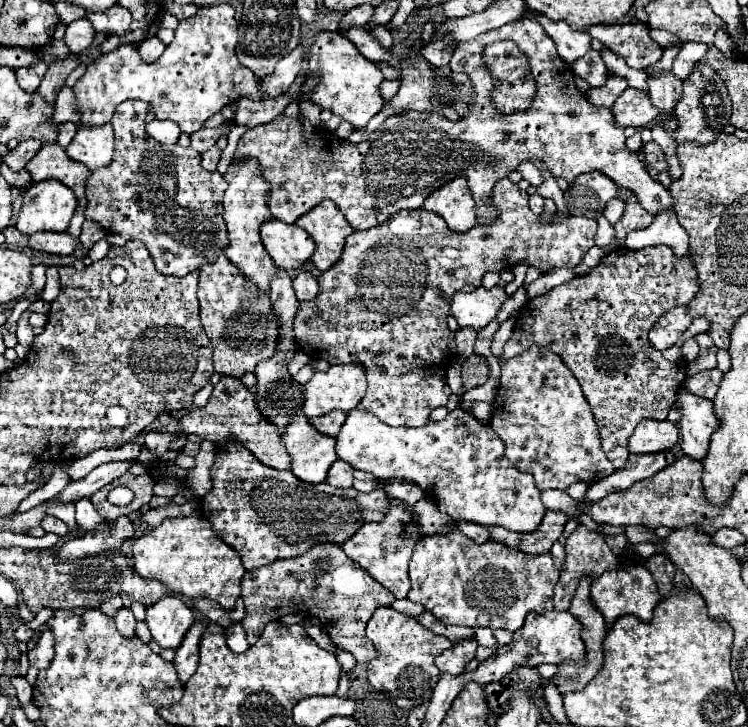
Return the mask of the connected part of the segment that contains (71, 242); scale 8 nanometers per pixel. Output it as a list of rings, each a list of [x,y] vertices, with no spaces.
[[[40,231],[28,237],[28,247],[36,251],[56,253],[56,255],[70,255],[76,249],[76,239],[68,233],[54,233],[54,231]]]

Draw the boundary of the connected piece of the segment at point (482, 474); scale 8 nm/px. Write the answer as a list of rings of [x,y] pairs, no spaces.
[[[460,407],[450,411],[444,421],[430,419],[422,427],[390,427],[368,411],[352,409],[336,437],[336,453],[354,469],[370,471],[380,481],[404,479],[416,483],[428,497],[434,497],[438,509],[442,513],[448,513],[454,521],[500,525],[510,531],[530,533],[540,525],[546,511],[540,501],[540,489],[536,489],[532,477],[512,467],[512,463],[504,455],[504,441],[496,435],[496,431],[490,425],[478,421],[470,411],[464,411]]]

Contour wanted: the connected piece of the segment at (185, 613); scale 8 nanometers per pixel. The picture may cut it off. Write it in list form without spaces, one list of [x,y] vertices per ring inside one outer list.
[[[176,595],[162,597],[146,609],[146,623],[152,639],[164,649],[178,649],[184,633],[194,623],[192,609]]]

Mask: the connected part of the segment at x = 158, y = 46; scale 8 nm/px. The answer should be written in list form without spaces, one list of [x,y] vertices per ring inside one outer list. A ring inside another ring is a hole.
[[[154,35],[154,37],[148,37],[148,39],[144,39],[142,43],[140,43],[140,57],[144,59],[144,61],[148,61],[148,63],[152,63],[152,61],[156,61],[160,55],[162,55],[162,51],[166,49],[166,45]]]

